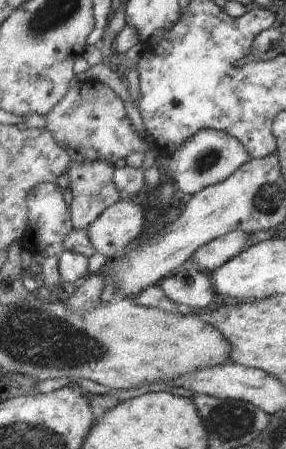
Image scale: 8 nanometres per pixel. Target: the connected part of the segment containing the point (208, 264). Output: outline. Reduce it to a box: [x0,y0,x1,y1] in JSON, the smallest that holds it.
[190,231,250,274]

